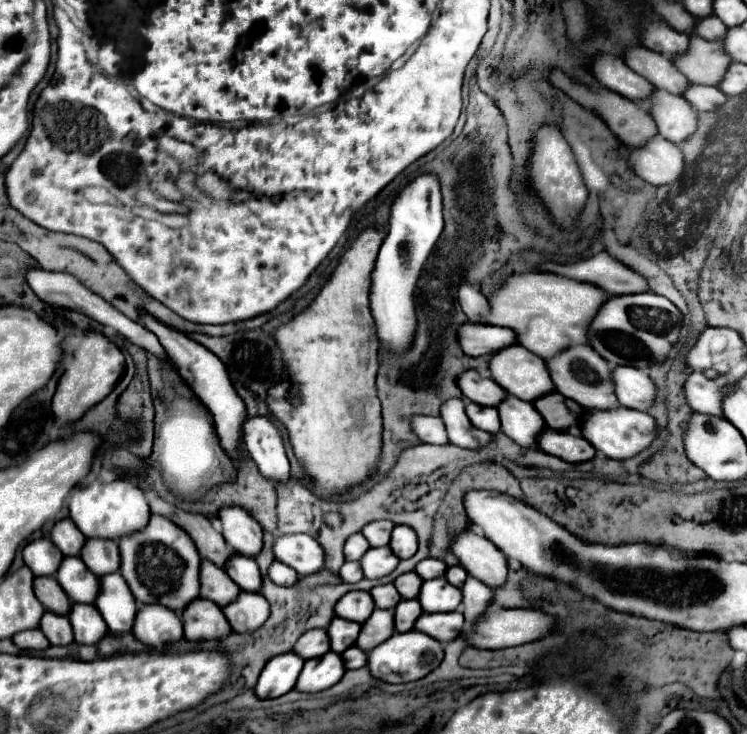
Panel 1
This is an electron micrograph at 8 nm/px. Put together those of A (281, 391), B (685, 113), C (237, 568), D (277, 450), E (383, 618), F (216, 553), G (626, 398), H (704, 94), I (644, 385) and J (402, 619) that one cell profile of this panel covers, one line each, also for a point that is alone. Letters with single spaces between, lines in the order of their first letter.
A
B
C
D
E
F
G I
H
J

